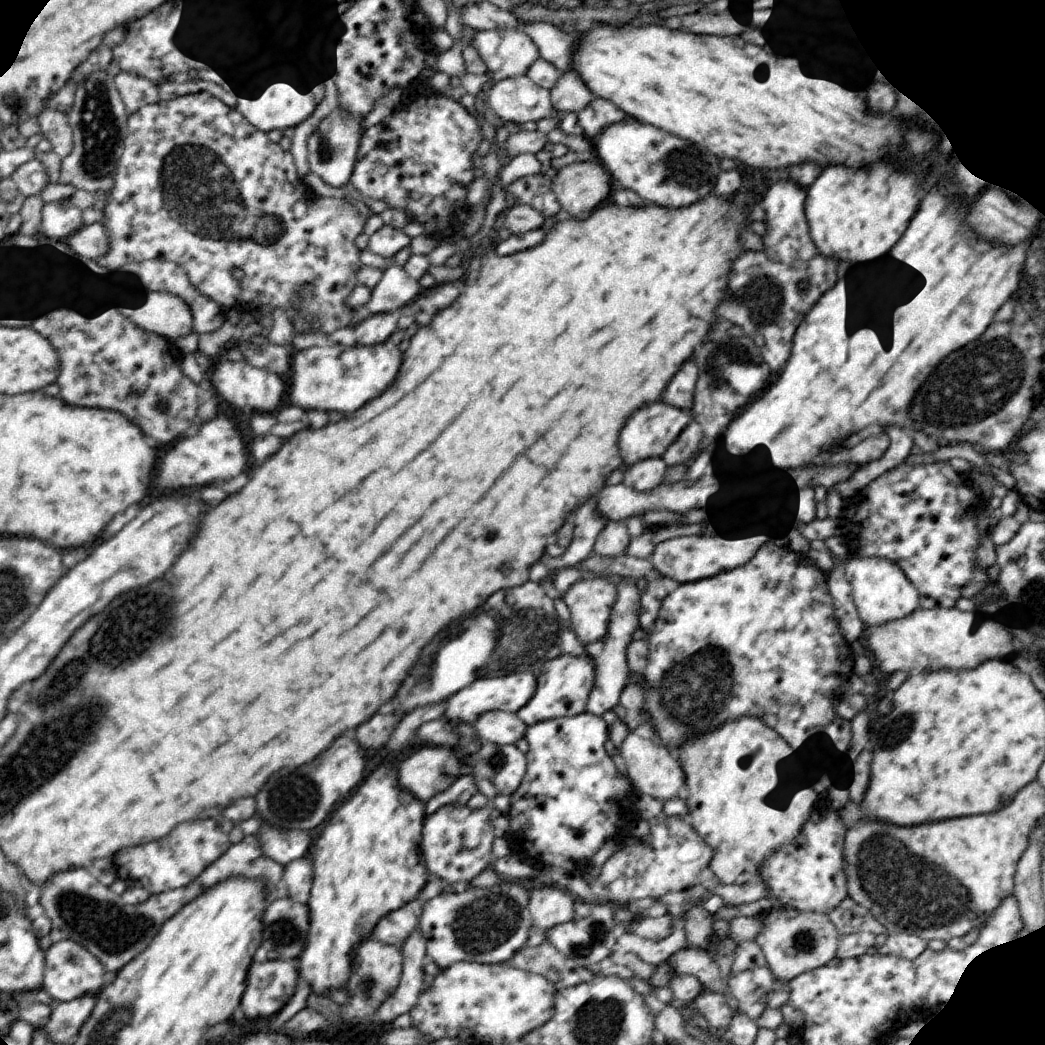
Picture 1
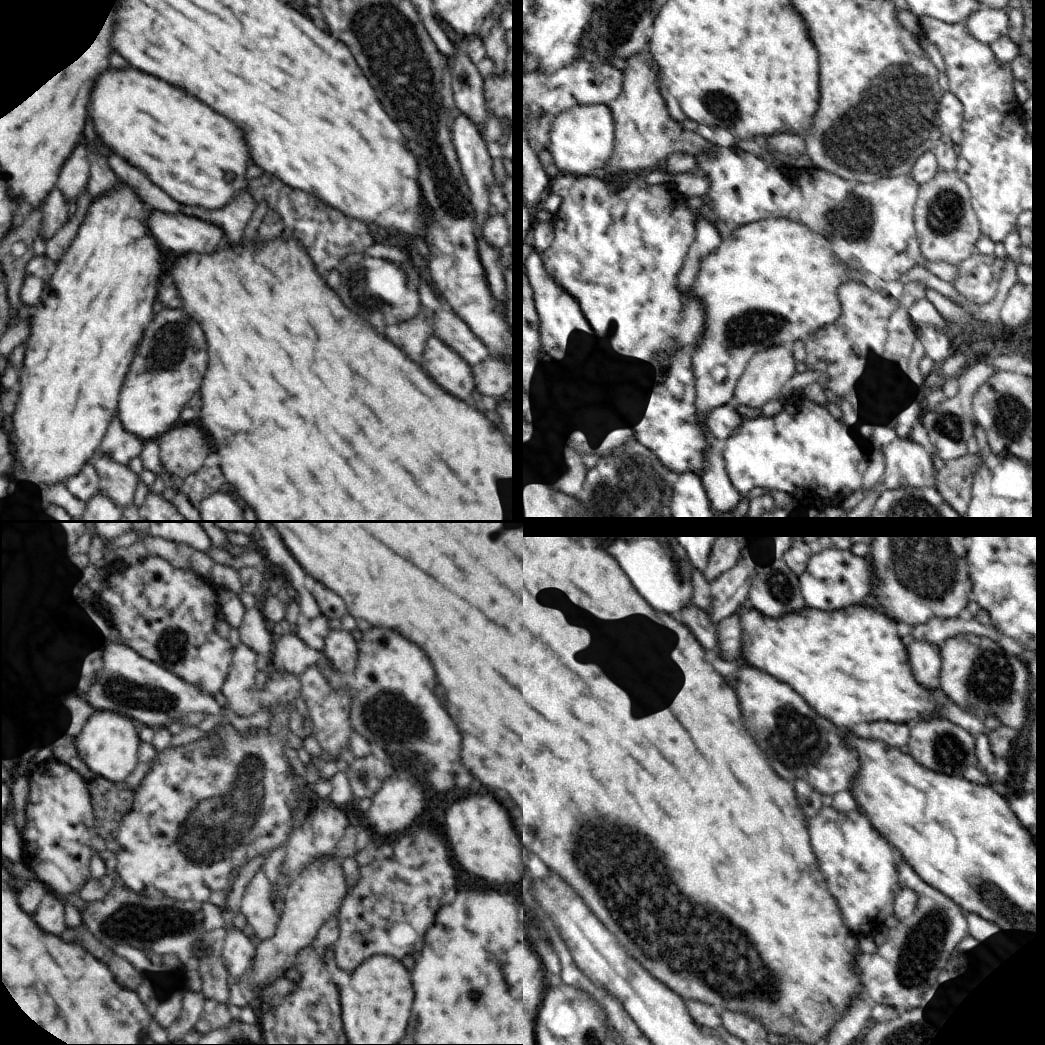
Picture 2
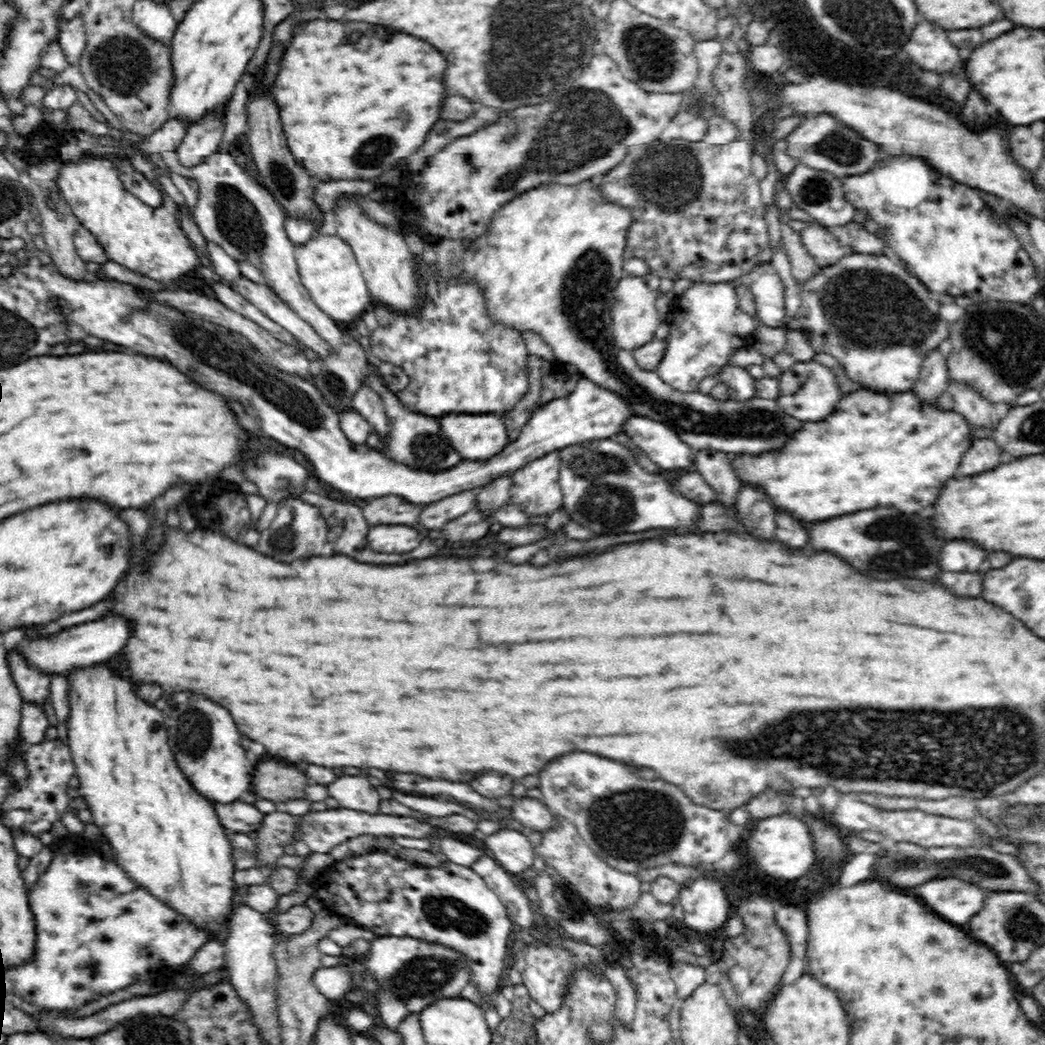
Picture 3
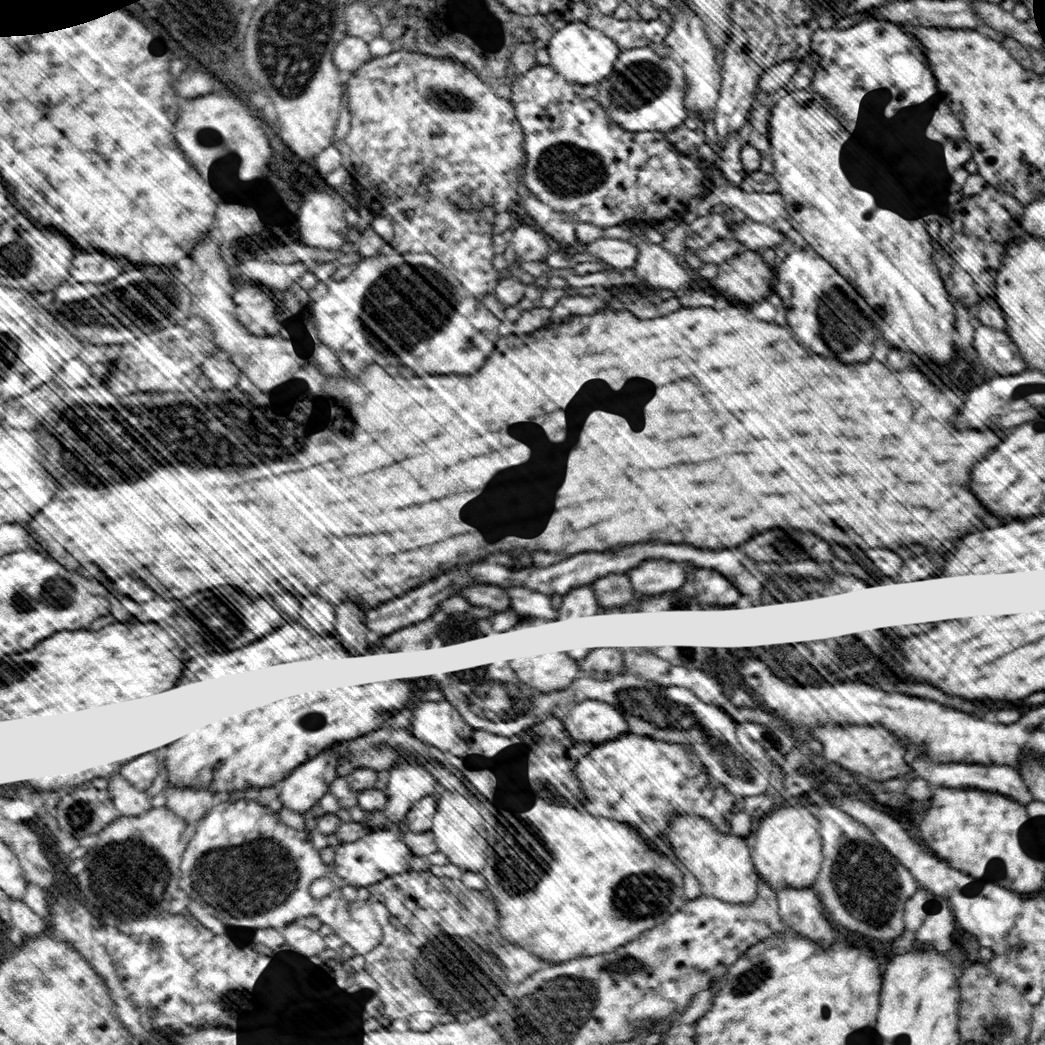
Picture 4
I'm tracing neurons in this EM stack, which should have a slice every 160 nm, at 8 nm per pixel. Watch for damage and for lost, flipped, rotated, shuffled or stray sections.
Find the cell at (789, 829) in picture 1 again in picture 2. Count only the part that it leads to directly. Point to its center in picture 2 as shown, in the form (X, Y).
(773, 282)

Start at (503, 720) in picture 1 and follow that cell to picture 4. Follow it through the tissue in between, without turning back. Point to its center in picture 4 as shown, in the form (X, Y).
(350, 625)

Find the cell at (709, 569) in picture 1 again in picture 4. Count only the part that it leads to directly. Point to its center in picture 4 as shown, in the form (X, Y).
(593, 721)

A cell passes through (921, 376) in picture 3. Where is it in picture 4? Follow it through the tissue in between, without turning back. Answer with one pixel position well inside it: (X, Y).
(190, 804)

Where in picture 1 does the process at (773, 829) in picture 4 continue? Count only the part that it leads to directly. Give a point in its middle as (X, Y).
(881, 592)

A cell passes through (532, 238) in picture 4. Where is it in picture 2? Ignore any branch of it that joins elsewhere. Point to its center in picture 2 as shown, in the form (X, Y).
(291, 654)

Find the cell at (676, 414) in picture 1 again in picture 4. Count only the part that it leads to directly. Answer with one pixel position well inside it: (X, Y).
(657, 575)

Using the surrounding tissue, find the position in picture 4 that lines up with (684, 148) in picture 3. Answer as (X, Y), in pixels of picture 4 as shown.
(448, 1008)

